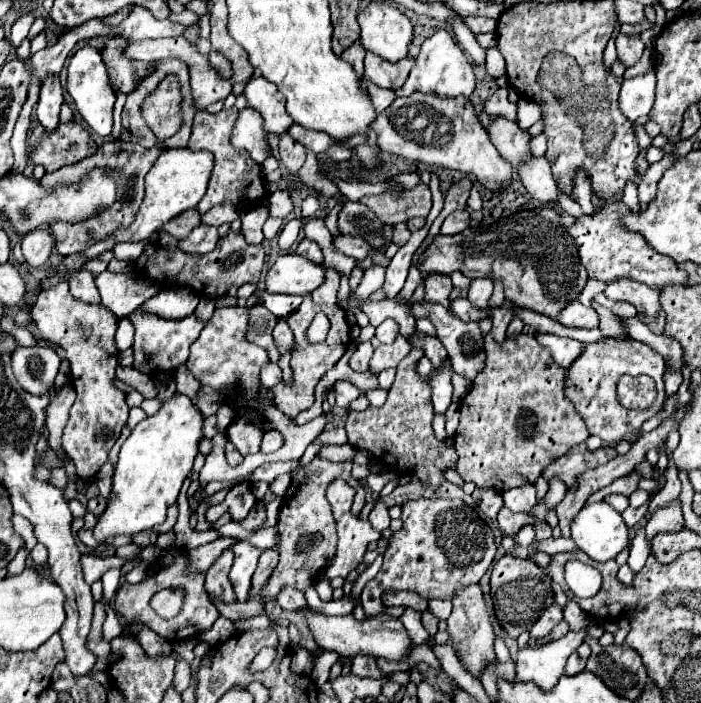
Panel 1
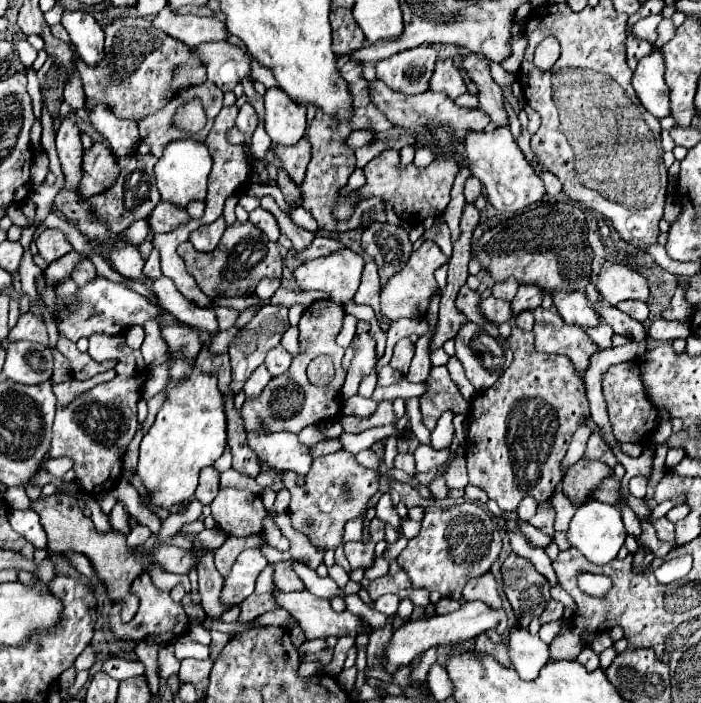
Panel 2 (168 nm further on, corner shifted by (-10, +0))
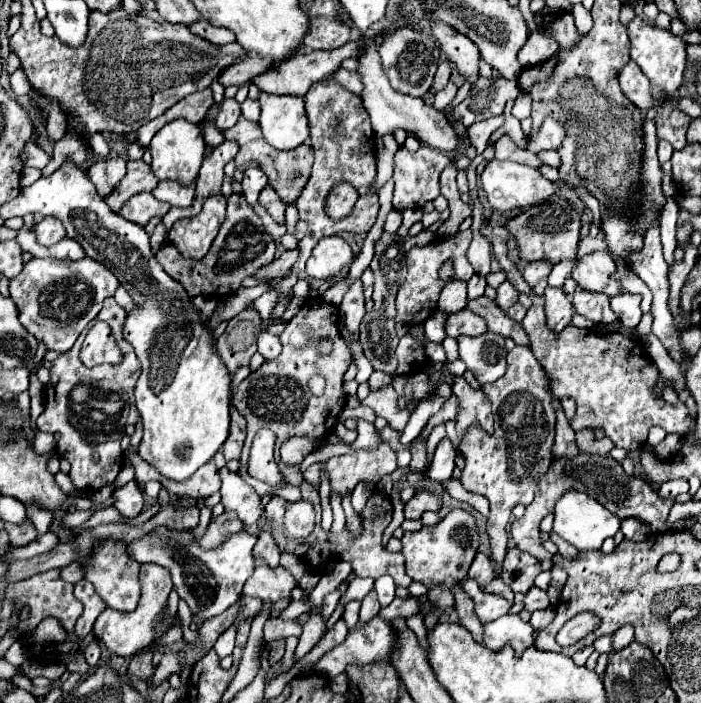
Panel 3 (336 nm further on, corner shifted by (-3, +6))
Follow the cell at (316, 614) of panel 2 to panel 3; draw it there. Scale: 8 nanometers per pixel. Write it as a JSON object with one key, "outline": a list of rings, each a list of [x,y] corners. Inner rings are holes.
{"outline":[[[255,557],[255,573],[245,581],[243,595],[259,597],[263,601],[279,601],[283,597],[289,597],[295,585],[297,583],[287,569],[281,565],[269,567],[261,557]]]}

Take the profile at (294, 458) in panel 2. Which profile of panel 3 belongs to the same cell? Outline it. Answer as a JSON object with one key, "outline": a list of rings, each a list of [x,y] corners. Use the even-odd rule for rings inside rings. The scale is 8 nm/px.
{"outline":[[[291,437],[283,443],[281,447],[281,459],[287,463],[287,465],[299,465],[305,455],[313,453],[315,451],[315,445],[311,445],[311,441],[303,441],[299,437]]]}

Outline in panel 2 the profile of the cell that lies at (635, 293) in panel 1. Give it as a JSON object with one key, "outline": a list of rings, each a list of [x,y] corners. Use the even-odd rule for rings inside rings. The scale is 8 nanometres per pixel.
{"outline":[[[620,263],[602,265],[602,273],[598,277],[598,291],[610,305],[618,305],[620,301],[626,299],[636,299],[636,301],[650,299],[648,281],[638,271]]]}

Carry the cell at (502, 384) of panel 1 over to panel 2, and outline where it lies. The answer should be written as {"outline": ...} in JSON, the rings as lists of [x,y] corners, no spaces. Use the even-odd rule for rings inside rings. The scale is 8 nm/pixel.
{"outline":[[[512,327],[512,333],[506,341],[514,353],[514,361],[490,389],[478,393],[472,399],[468,413],[466,453],[470,485],[484,489],[488,499],[494,499],[502,511],[510,513],[516,511],[522,497],[530,495],[542,503],[558,487],[562,481],[560,461],[568,451],[572,435],[578,431],[578,427],[586,425],[590,417],[590,405],[584,395],[584,383],[578,379],[578,373],[566,355],[540,353],[534,345],[534,335],[518,327]]]}

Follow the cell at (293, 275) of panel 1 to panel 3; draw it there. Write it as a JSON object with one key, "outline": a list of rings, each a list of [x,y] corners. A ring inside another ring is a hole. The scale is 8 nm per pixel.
{"outline":[[[339,235],[323,237],[315,245],[305,271],[309,277],[325,281],[335,277],[347,263],[351,263],[351,259],[353,259],[353,253],[347,241],[343,241]]]}

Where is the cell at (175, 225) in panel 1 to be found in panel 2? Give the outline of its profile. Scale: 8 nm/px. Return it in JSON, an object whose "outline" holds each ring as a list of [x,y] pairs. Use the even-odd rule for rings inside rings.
{"outline":[[[158,203],[156,209],[150,213],[150,229],[154,233],[168,233],[174,231],[180,225],[186,225],[190,221],[190,215],[186,209],[176,209],[170,203]]]}

